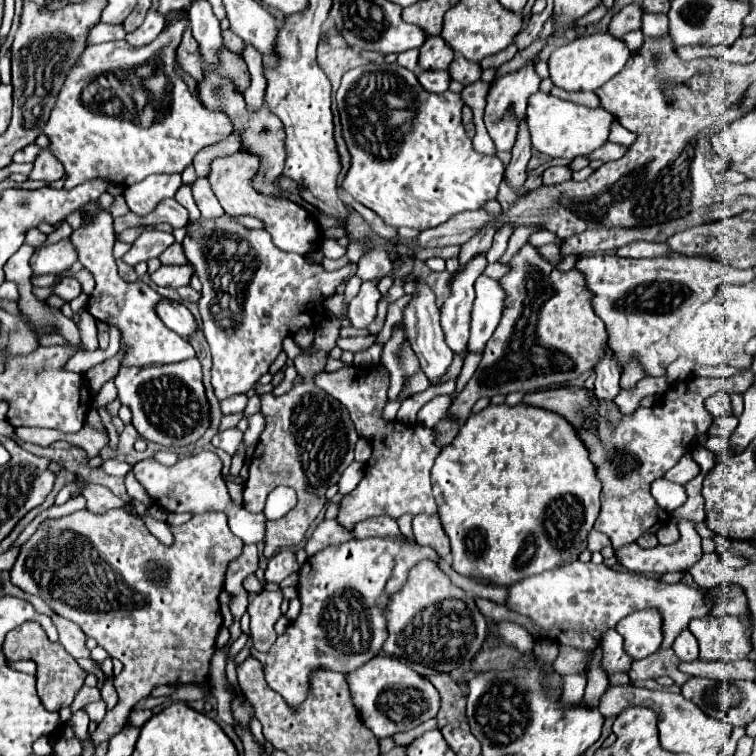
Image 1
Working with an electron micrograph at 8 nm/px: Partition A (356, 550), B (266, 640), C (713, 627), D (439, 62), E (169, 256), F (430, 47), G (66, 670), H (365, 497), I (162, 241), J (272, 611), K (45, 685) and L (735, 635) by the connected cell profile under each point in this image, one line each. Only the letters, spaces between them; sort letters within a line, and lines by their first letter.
A
B J
C L
D F
E
G K
H
I

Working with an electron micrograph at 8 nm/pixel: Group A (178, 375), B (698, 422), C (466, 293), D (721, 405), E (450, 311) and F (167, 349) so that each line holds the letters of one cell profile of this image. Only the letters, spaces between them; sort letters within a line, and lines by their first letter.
A
B
C E
D
F

